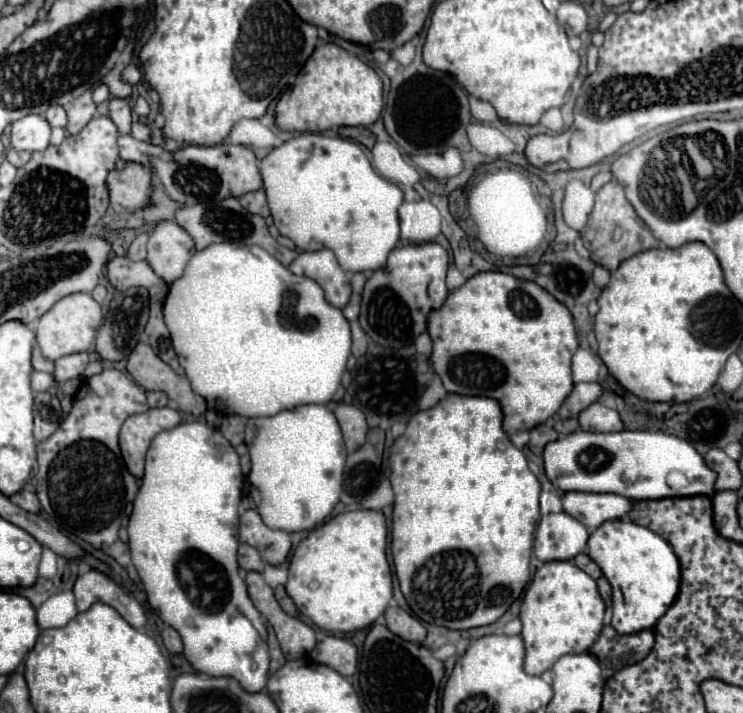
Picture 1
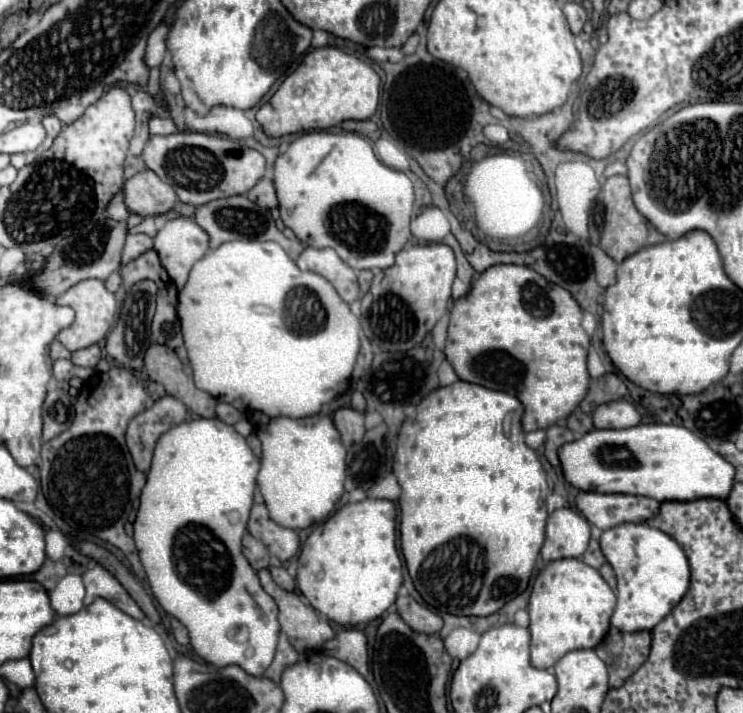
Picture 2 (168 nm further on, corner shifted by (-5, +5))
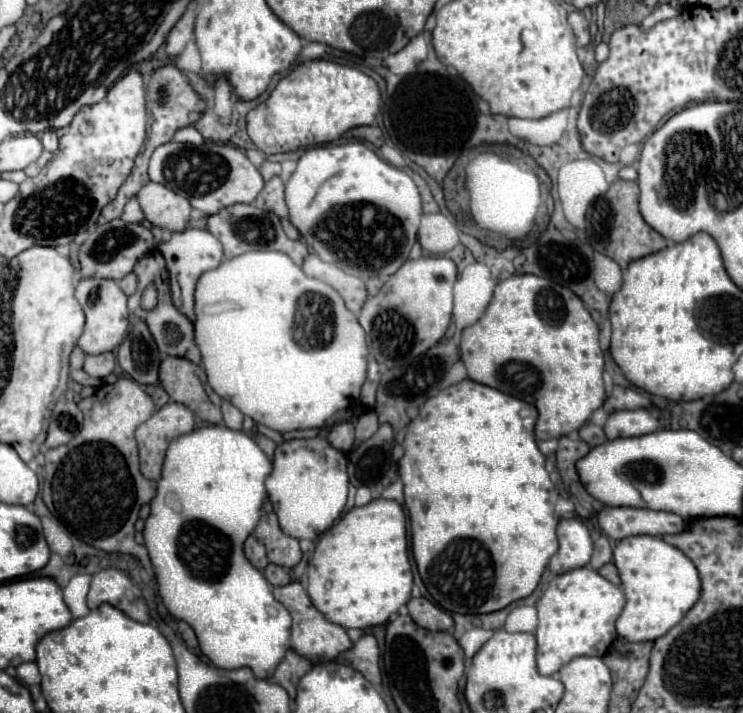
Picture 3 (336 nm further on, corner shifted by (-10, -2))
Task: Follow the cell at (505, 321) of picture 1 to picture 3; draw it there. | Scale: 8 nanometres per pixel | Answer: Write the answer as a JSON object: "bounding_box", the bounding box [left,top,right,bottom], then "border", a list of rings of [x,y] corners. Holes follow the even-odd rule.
{"bounding_box":[459,275,605,441],"border":[[[511,275],[499,281],[487,313],[463,331],[459,347],[469,379],[537,407],[539,441],[577,431],[605,403],[599,327],[571,289],[549,279]]]}

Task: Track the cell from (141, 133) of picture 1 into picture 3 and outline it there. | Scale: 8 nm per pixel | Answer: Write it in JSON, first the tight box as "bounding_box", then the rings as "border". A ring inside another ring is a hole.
{"bounding_box":[173,127,205,147],"border":[[[183,127],[183,129],[179,129],[173,139],[175,139],[177,143],[189,143],[189,145],[195,145],[195,147],[199,147],[199,145],[205,143],[203,135],[201,135],[195,127]]]}

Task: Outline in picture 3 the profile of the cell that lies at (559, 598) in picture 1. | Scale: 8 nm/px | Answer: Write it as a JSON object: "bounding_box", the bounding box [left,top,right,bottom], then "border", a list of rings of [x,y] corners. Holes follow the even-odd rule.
{"bounding_box":[531,567,625,681],"border":[[[547,567],[537,589],[541,589],[541,595],[531,605],[537,609],[537,627],[531,635],[535,635],[535,665],[541,675],[561,681],[559,669],[573,657],[603,657],[607,647],[619,639],[615,622],[623,611],[625,595],[595,569],[581,567],[569,573],[553,573]]]}

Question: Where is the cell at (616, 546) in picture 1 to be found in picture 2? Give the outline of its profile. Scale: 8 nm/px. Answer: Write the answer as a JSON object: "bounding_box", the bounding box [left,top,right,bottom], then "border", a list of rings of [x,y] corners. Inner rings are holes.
{"bounding_box":[600,522,690,632],"border":[[[626,522],[608,528],[600,536],[600,548],[618,578],[618,602],[612,614],[612,626],[622,632],[652,630],[686,594],[690,584],[688,558],[678,542],[662,530],[640,522]]]}

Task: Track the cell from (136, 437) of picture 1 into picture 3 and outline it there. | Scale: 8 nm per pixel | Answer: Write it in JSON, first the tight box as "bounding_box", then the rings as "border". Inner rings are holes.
{"bounding_box":[137,403,195,479],"border":[[[181,403],[163,405],[153,417],[137,427],[137,443],[141,457],[141,473],[147,479],[159,479],[165,459],[167,445],[185,433],[191,433],[195,427],[193,413]]]}

